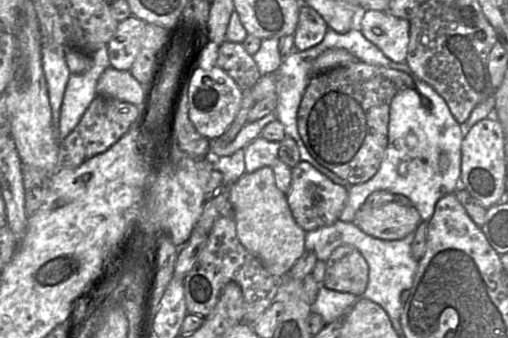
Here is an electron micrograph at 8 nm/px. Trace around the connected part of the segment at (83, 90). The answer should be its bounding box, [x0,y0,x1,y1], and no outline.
[57,46,110,140]

